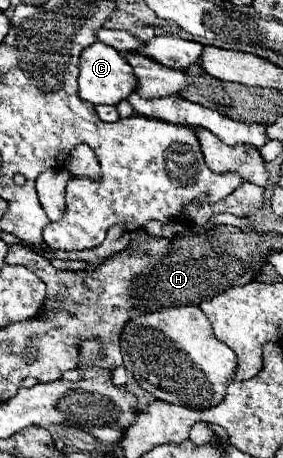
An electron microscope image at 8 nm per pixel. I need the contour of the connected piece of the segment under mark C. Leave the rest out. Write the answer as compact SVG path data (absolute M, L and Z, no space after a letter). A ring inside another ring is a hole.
M96 42L88 48L84 48L80 56L80 78L78 78L78 96L94 106L98 104L110 104L118 106L120 100L126 100L138 86L138 78L132 72L132 66L108 44Z

